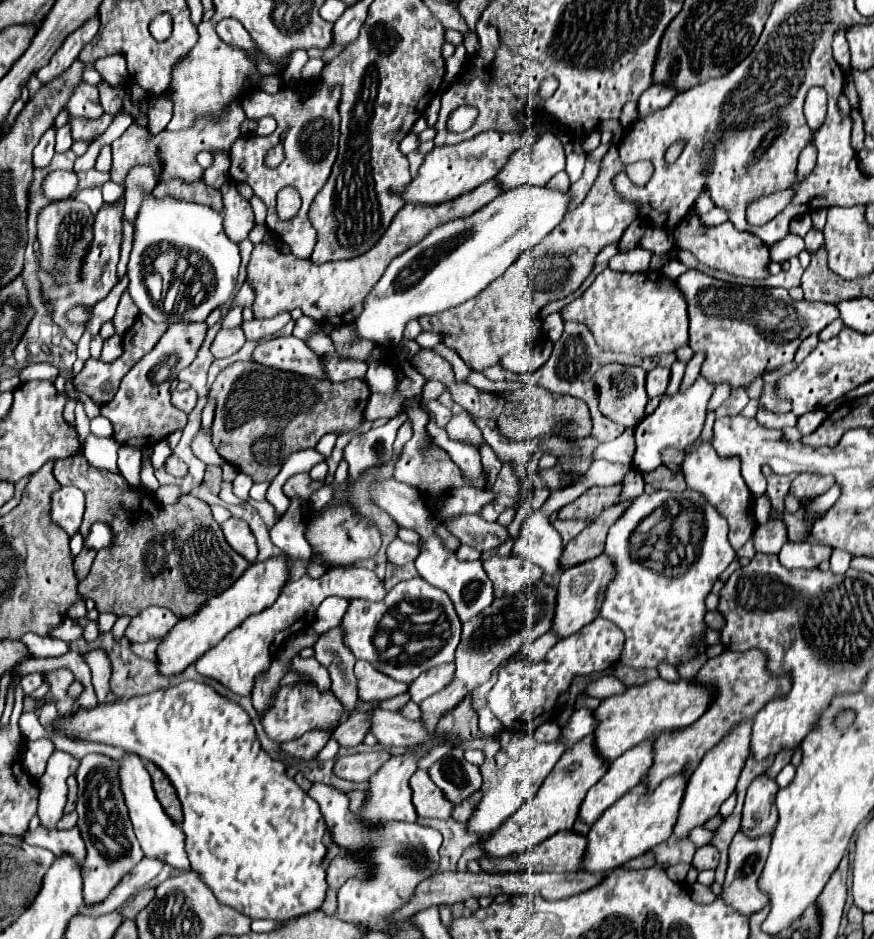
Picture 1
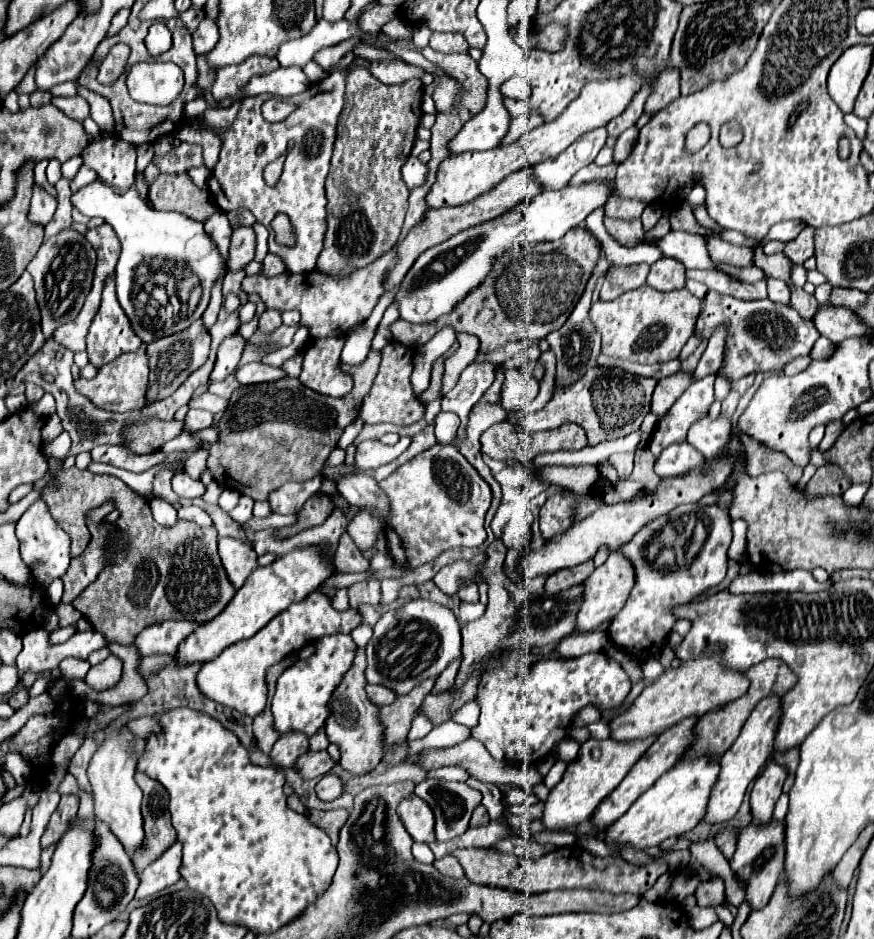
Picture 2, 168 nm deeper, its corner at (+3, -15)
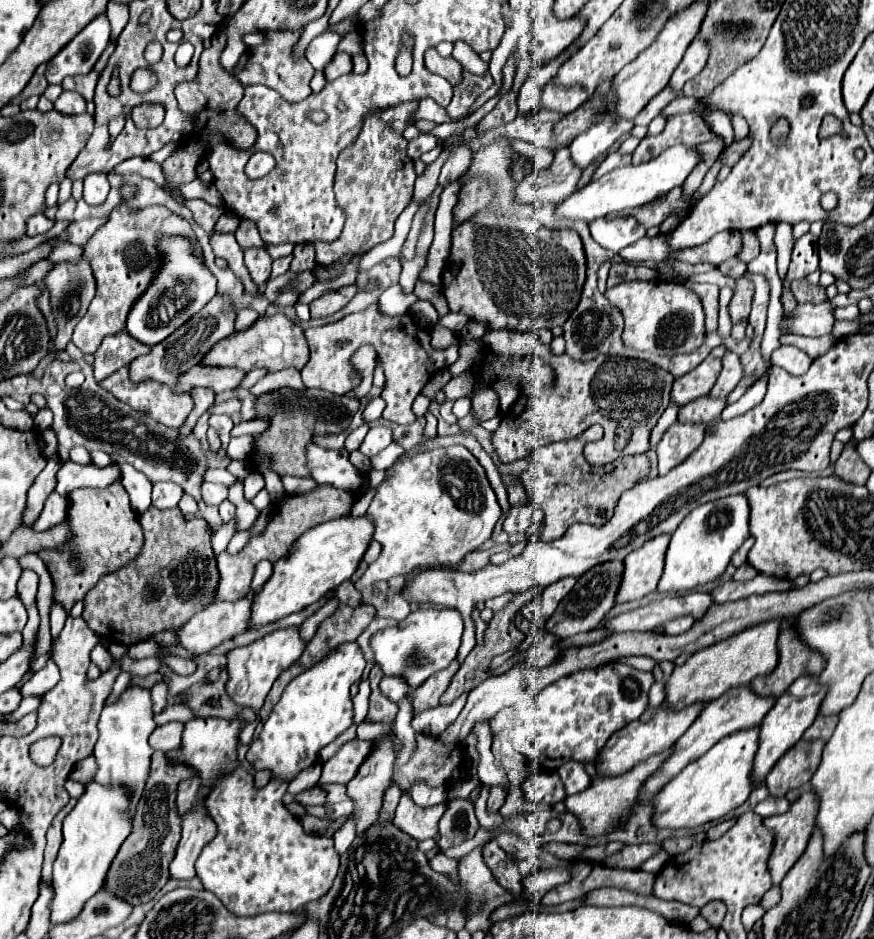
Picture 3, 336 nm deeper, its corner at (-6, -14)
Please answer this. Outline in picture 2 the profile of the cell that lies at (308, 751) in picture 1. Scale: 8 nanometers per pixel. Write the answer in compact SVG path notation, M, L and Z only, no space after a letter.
M326 750L320 752L306 752L296 760L296 772L304 778L304 780L312 780L316 776L324 776L328 774L328 770L334 766L334 762L330 760Z

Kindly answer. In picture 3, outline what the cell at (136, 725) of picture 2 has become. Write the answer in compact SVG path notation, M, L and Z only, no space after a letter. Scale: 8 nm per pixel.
M177 721L165 723L151 733L149 743L155 751L163 751L163 753L175 751L181 745L181 731L183 731L183 723L177 723Z

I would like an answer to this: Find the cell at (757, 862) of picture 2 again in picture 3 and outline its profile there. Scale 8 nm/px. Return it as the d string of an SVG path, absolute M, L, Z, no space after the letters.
M807 789L789 807L789 811L763 819L765 827L775 831L775 847L773 847L773 853L769 857L769 871L771 871L771 877L773 877L773 885L779 885L783 881L787 871L797 863L797 859L805 851L809 837L811 837L811 831L815 827L815 817L817 817L817 795L813 795L813 789Z

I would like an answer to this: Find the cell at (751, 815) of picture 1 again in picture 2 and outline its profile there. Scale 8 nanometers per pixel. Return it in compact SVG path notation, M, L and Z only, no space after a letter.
M770 764L756 778L754 788L750 792L750 814L754 824L768 824L772 820L772 810L782 794L782 784L786 776L788 776L786 768Z

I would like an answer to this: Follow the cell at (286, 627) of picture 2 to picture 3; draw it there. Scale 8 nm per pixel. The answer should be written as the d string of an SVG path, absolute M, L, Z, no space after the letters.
M289 627L289 629L279 629L275 633L269 633L247 647L237 647L229 651L227 653L227 671L229 671L227 691L231 699L243 707L253 709L259 717L265 695L269 693L273 681L281 675L281 671L285 671L289 665L297 661L303 649L305 649L305 643L299 637L299 627Z

